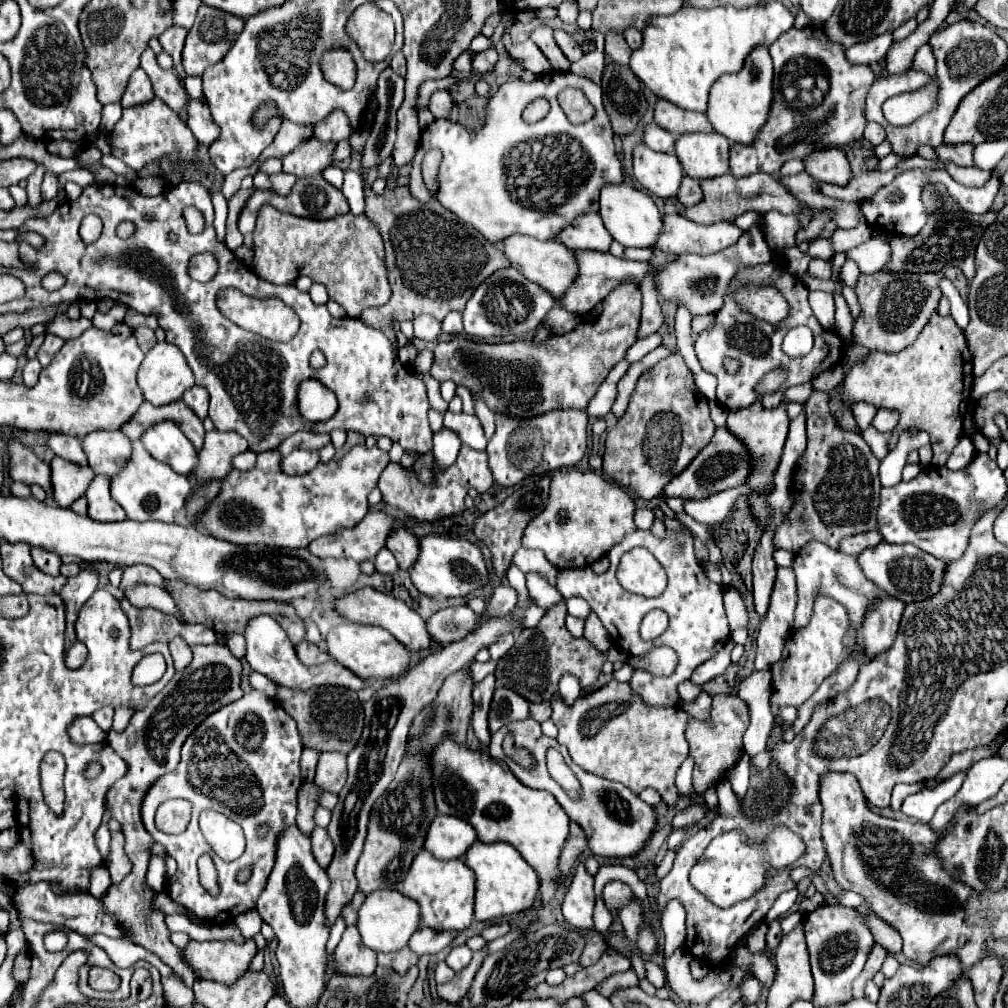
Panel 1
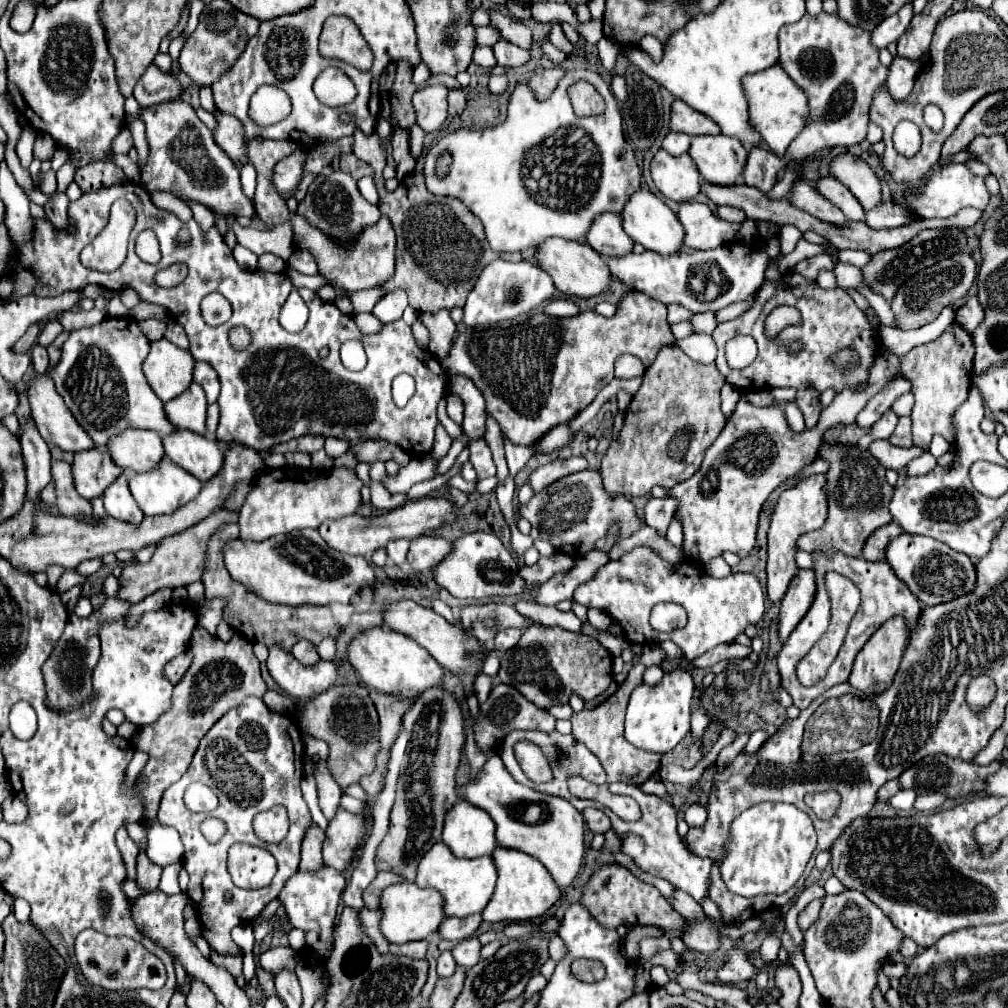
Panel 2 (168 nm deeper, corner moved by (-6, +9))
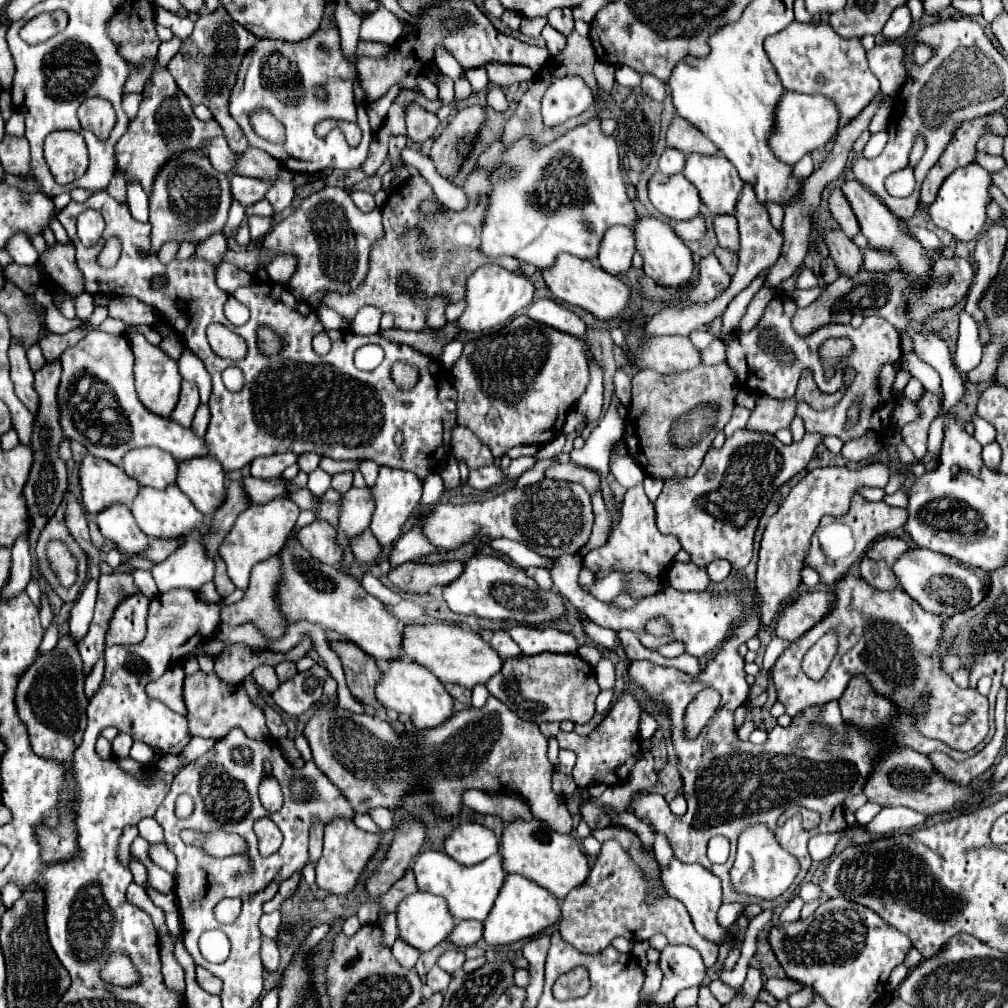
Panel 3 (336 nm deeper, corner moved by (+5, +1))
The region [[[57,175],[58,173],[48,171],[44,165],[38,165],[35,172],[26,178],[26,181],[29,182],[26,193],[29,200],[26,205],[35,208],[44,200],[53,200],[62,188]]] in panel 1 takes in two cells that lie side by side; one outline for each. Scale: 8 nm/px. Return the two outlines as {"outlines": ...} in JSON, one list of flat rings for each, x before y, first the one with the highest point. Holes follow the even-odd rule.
{"outlines":[[[38,165,37,169,35,169,35,172,26,178,26,181,29,182,29,184,27,184,26,193,27,196,29,196,29,200,27,200,26,205,30,206,31,208,35,208,44,202,41,195,41,186,45,171,47,171,47,169,44,167,44,165]],[[45,171,44,179,41,186,41,195,43,201,53,200,55,196,59,194,61,190,61,184,59,184,58,173,52,173,52,171]]]}

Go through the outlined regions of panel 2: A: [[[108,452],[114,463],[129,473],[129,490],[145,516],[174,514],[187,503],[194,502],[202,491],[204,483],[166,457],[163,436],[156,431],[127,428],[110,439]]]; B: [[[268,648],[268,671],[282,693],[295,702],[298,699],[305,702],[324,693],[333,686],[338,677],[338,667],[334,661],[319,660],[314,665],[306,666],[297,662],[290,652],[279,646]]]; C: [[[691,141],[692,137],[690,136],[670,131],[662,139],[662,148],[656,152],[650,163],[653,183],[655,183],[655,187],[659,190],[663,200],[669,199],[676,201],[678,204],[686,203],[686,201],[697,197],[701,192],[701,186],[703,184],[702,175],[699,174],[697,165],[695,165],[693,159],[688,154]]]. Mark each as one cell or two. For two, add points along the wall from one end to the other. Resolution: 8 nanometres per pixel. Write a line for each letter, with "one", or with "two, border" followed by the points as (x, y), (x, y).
A: two, border (165, 455), (152, 470), (129, 473)
B: one
C: two, border (661, 148), (674, 155), (687, 153)

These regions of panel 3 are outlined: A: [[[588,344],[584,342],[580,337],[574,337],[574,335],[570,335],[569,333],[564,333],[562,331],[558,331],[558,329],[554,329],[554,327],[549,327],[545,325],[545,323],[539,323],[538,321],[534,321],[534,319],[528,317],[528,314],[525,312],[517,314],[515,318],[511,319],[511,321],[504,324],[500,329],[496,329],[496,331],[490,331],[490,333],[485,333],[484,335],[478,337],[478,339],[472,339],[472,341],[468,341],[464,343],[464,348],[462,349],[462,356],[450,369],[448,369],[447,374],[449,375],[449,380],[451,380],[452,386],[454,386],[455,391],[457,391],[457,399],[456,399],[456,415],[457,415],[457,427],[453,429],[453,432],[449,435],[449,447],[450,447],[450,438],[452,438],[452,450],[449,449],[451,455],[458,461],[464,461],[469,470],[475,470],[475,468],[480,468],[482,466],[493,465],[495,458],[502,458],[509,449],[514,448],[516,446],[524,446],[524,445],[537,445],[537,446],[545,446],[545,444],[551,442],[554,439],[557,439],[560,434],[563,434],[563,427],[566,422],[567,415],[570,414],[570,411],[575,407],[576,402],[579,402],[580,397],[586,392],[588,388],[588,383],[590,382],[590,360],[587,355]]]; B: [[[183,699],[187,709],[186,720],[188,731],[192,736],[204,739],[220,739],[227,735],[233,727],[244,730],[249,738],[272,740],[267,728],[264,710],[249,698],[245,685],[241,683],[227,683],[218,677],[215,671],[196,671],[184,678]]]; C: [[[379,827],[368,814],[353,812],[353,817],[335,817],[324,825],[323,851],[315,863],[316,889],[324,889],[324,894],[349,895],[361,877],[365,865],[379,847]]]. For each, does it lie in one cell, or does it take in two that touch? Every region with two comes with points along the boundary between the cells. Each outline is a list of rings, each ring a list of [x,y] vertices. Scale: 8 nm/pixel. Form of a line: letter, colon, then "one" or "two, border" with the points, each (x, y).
A: two, border (457, 424), (465, 426), (495, 457)
B: one
C: two, border (351, 818), (358, 827), (377, 834)

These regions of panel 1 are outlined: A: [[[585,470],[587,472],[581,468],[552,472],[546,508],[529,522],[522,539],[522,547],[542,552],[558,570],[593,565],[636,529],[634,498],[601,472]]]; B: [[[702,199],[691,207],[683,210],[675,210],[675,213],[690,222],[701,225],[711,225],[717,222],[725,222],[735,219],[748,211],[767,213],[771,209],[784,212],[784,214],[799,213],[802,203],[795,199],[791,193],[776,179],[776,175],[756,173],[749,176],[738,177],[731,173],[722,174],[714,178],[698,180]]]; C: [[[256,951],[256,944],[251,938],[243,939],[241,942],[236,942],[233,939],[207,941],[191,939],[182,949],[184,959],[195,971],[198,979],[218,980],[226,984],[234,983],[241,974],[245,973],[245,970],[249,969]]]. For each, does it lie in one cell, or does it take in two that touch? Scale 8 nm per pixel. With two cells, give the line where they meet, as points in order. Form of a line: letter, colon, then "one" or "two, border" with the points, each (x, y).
A: one
B: one
C: one

